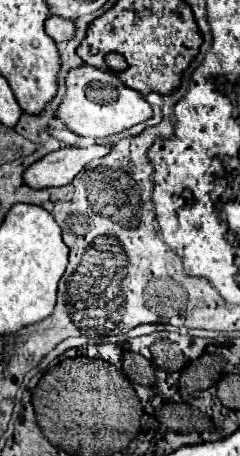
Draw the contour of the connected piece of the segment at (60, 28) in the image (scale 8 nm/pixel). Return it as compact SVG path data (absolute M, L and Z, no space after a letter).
M50 17L46 21L46 33L56 41L56 43L66 43L74 35L74 21L62 19L62 17Z

